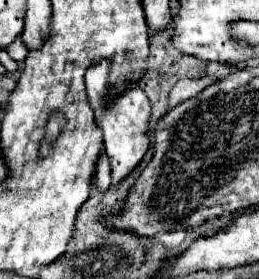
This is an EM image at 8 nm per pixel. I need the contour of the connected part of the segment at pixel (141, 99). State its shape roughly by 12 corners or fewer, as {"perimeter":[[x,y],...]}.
{"perimeter":[[105,59],[85,73],[117,187],[145,157],[151,105],[111,97]]}

